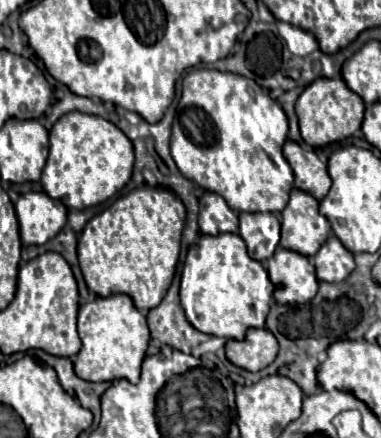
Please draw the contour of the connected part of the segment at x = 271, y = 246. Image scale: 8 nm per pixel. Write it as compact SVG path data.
M242 212L240 214L240 236L248 246L248 254L264 262L268 260L280 240L280 222L274 214L250 214Z

